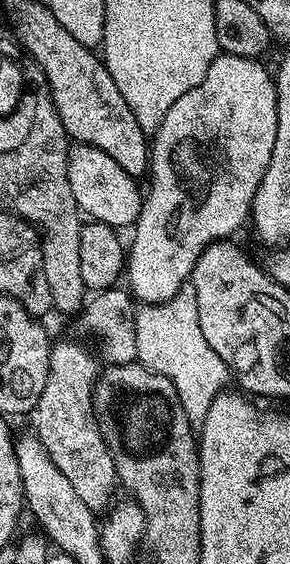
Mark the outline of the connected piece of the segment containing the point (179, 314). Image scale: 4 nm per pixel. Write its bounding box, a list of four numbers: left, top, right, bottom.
[136,283,230,423]

